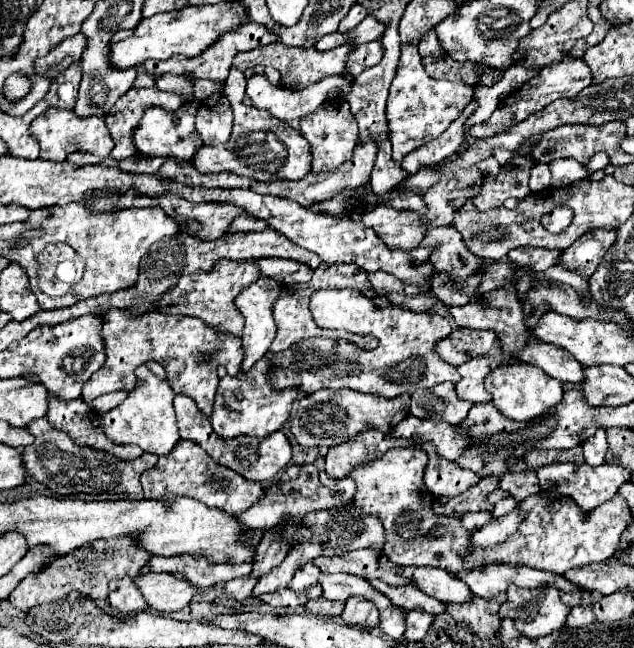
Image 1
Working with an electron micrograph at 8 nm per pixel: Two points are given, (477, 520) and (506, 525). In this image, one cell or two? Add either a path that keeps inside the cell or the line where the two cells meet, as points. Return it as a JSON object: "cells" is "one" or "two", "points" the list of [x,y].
{"cells":"two","points":[[472,533],[476,532],[477,530],[480,530],[481,528],[484,528],[490,521],[492,521],[492,519],[494,519],[494,517]]}

